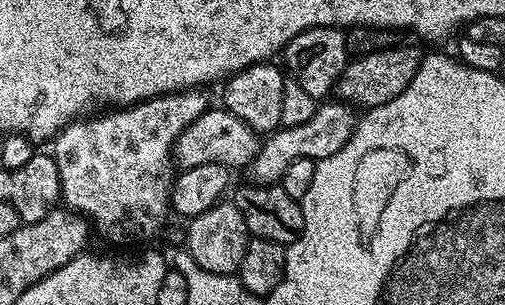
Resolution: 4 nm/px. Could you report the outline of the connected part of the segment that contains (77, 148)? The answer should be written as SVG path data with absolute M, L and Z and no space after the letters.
M195 89L175 91L173 95L157 95L155 99L145 99L143 103L131 103L128 107L106 109L94 113L98 115L76 119L62 128L52 140L56 169L60 169L61 202L89 220L93 230L97 234L99 231L110 243L149 244L146 242L161 233L166 215L171 214L170 189L176 174L172 166L174 146L180 133L184 133L192 121L208 110L206 93L205 90Z

